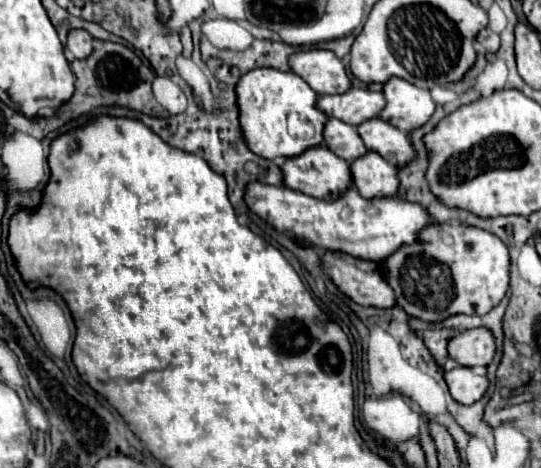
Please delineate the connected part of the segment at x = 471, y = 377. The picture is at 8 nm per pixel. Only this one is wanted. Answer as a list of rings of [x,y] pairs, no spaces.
[[[454,368],[444,374],[446,384],[450,388],[450,394],[460,404],[474,404],[480,400],[488,390],[488,378],[484,372],[474,368]]]

